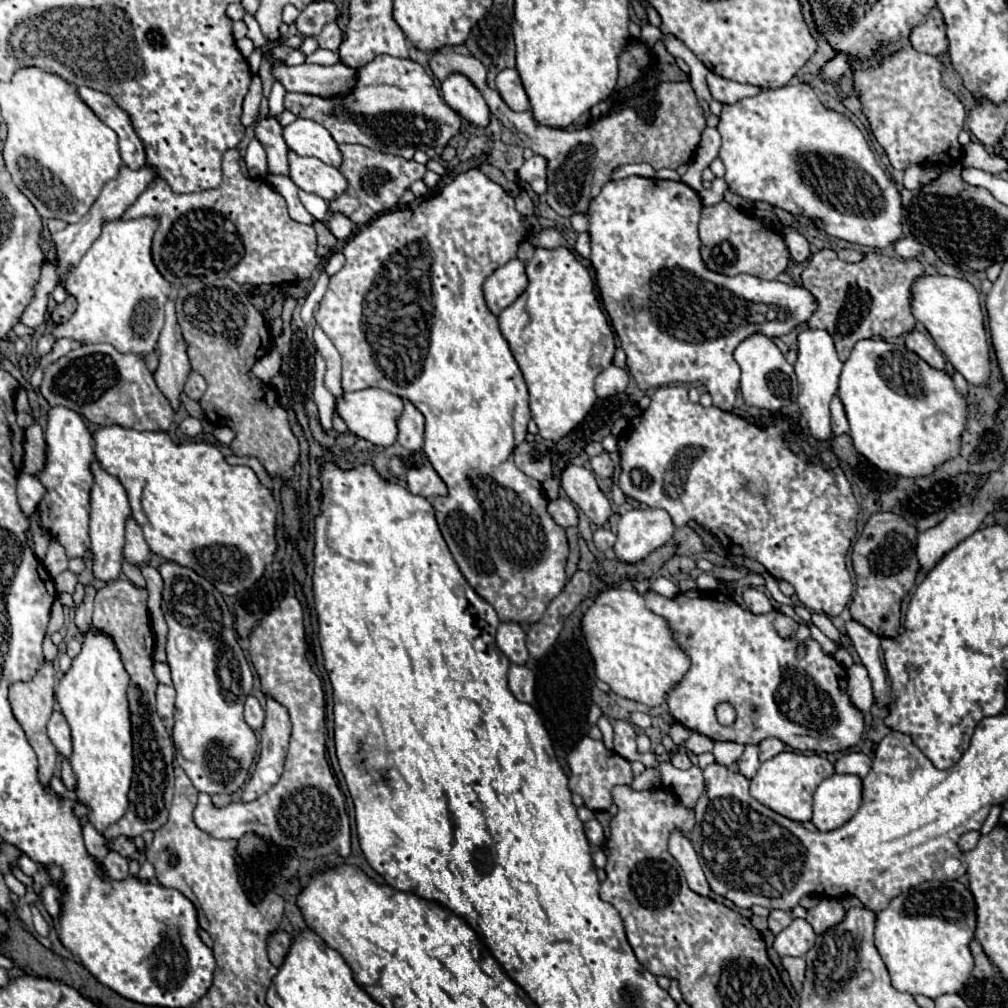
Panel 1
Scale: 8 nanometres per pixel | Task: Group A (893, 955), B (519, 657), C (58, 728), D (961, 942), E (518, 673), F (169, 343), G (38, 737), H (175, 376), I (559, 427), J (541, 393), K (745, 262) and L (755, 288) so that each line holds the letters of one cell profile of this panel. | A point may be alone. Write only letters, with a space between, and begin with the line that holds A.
A D
B
C
E
F H
G
I J
K
L

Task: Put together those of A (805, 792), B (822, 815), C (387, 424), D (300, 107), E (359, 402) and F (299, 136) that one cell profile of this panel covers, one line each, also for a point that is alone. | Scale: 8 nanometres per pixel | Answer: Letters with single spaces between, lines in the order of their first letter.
A
B
C E
D
F

